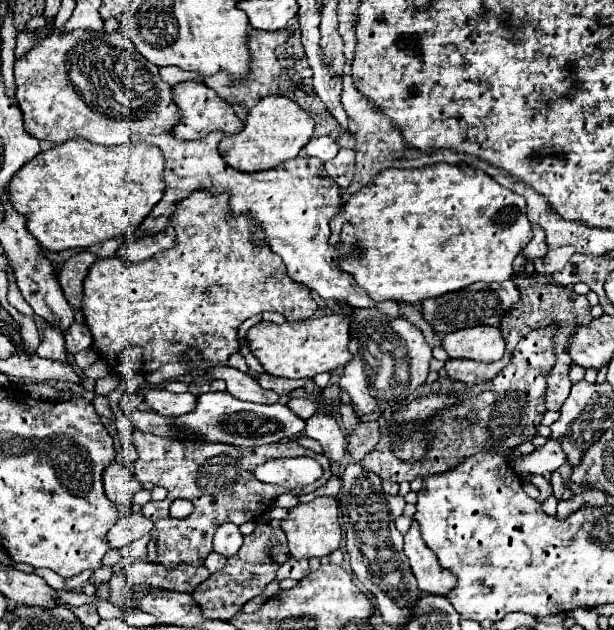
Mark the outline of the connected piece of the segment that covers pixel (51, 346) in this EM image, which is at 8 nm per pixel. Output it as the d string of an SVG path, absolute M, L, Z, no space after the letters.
M45 323L43 325L43 339L37 347L37 355L45 357L45 359L55 359L55 361L67 361L67 355L65 355L65 347L63 347L63 333L59 327L53 327L51 323Z

